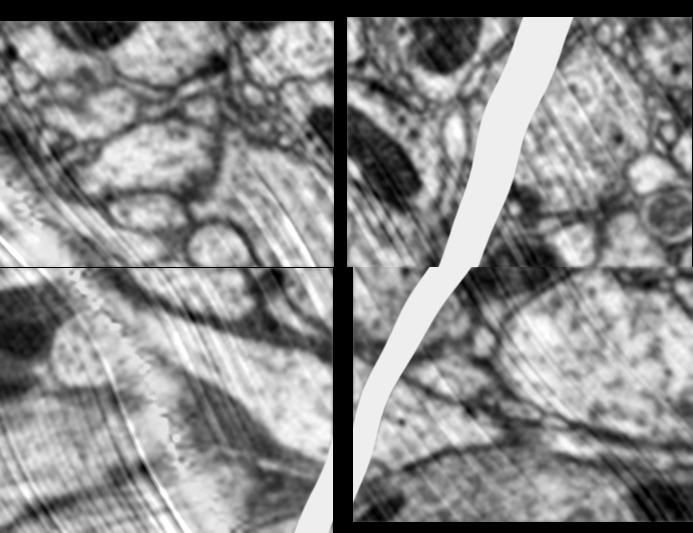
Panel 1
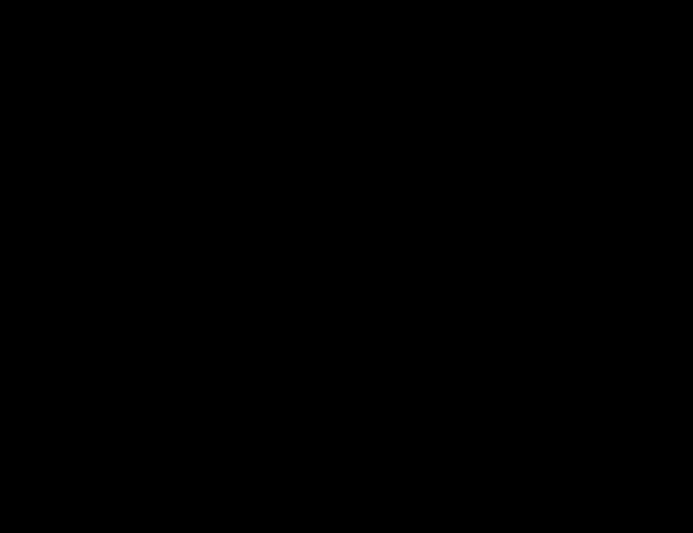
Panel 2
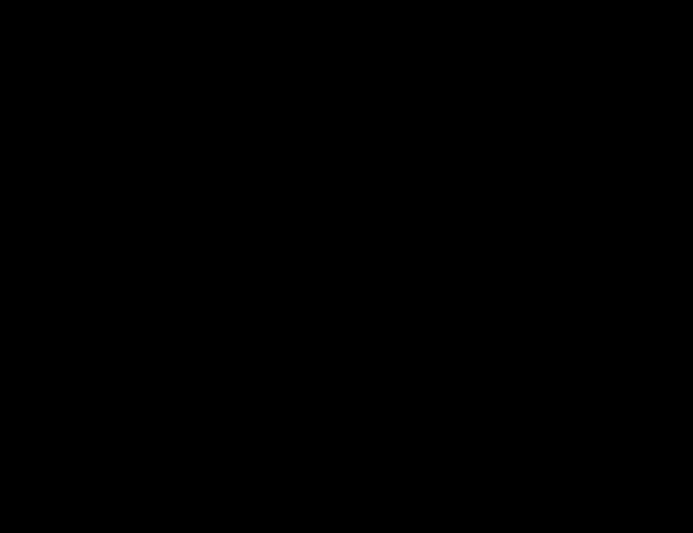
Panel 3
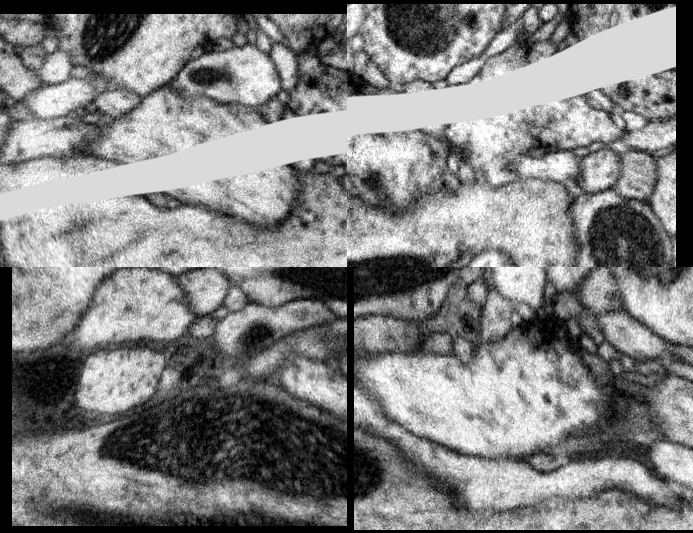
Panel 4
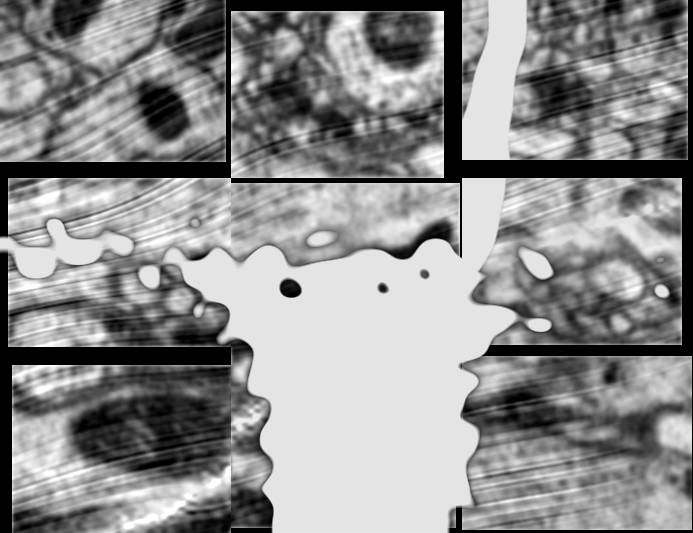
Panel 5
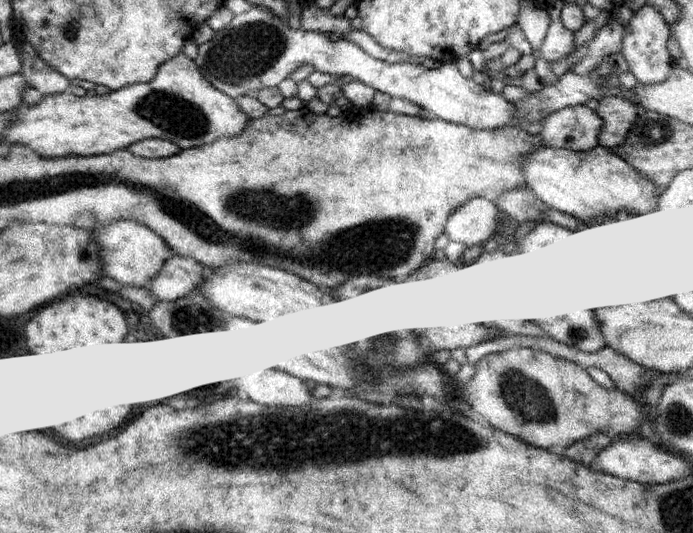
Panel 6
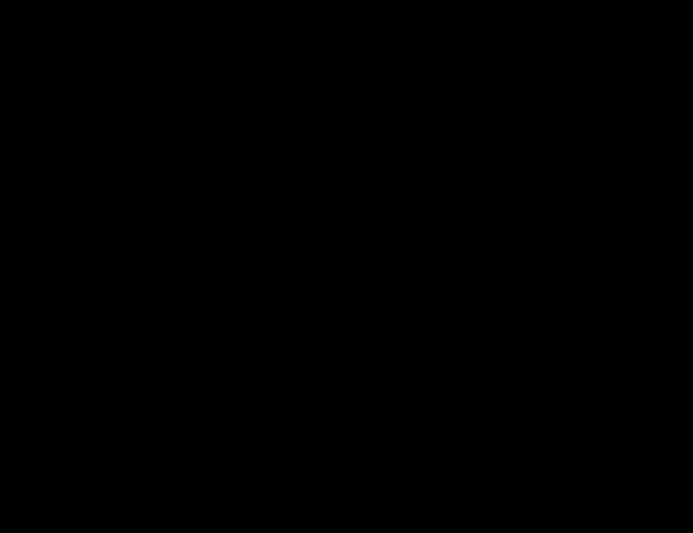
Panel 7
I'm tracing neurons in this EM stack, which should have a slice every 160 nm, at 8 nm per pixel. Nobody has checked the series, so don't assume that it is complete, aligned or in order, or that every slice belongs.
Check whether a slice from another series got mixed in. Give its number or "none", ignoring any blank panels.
none

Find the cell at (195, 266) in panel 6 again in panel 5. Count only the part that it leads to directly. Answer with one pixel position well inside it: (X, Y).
(180, 299)

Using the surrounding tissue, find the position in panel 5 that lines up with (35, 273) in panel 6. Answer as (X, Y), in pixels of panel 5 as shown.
(21, 287)

